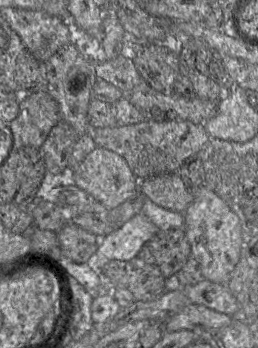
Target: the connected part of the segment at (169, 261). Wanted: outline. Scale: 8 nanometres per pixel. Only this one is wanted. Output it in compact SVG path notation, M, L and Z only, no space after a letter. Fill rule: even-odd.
M159 229L141 248L137 258L154 265L165 278L177 274L191 256L184 229Z

